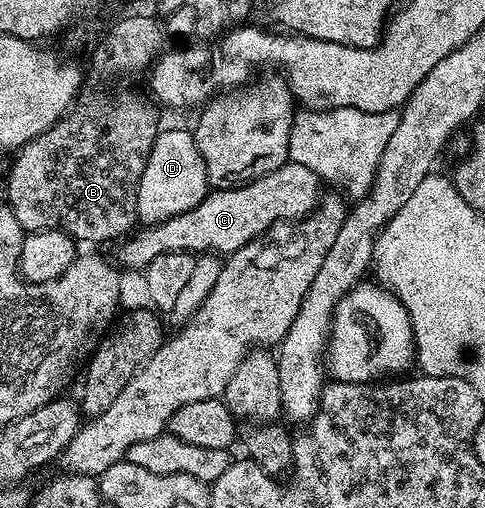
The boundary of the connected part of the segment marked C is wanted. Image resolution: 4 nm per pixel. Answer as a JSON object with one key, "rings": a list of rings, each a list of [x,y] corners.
{"rings":[[[288,160],[272,173],[263,174],[248,183],[239,184],[237,187],[216,188],[210,190],[208,195],[185,213],[170,218],[169,221],[148,224],[132,232],[119,249],[120,261],[129,267],[146,268],[154,257],[159,257],[165,252],[185,251],[188,253],[214,253],[228,255],[246,245],[249,241],[259,238],[274,223],[294,221],[311,214],[321,198],[321,180],[315,171],[306,169],[305,165]]]}

